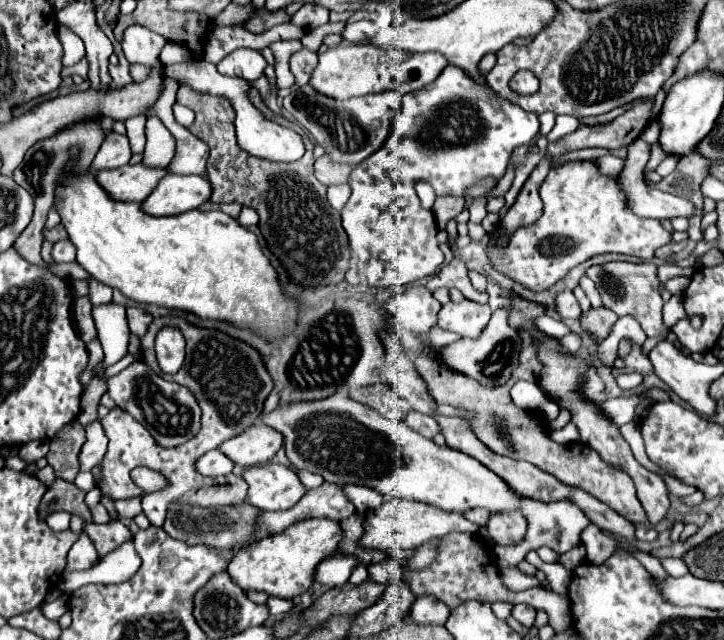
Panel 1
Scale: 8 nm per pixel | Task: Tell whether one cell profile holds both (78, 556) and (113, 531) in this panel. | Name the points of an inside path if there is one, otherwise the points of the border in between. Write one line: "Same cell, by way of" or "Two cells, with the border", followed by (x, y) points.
Two cells, with the border (81, 533), (83, 533), (83, 535), (86, 535), (92, 541), (93, 547), (96, 547), (96, 552), (98, 553), (99, 557)

